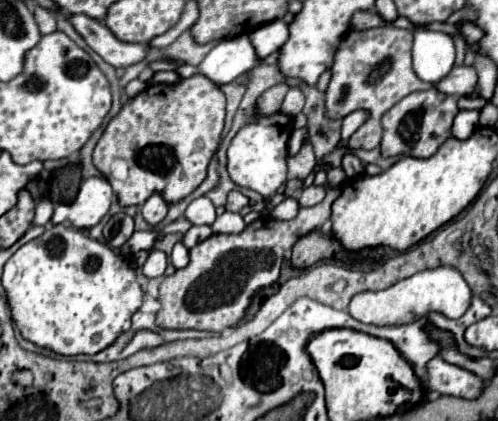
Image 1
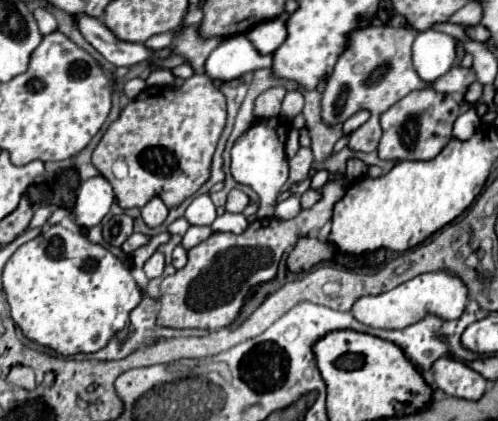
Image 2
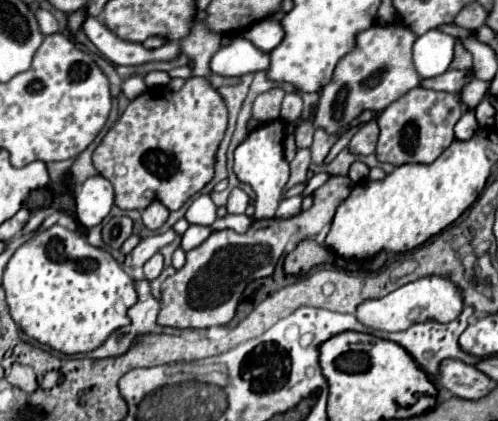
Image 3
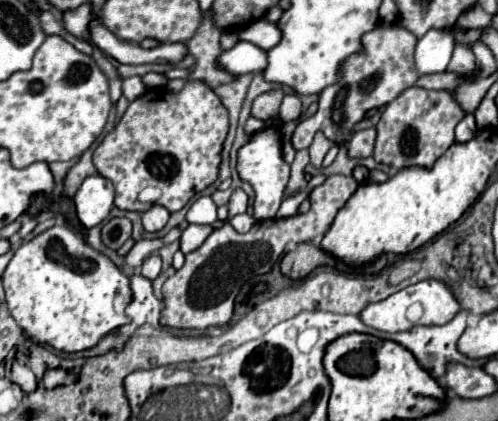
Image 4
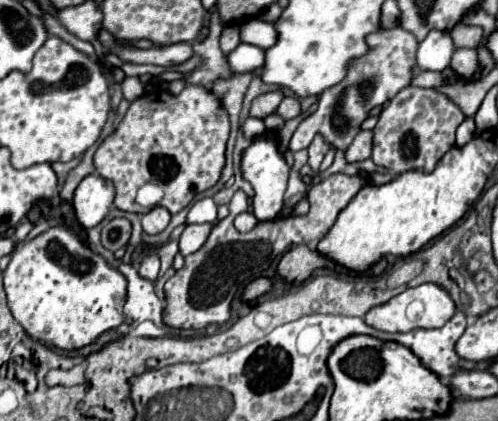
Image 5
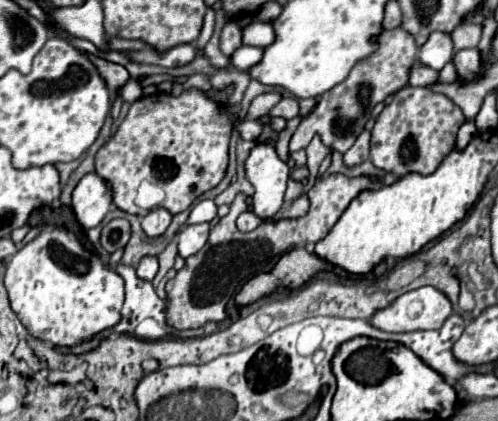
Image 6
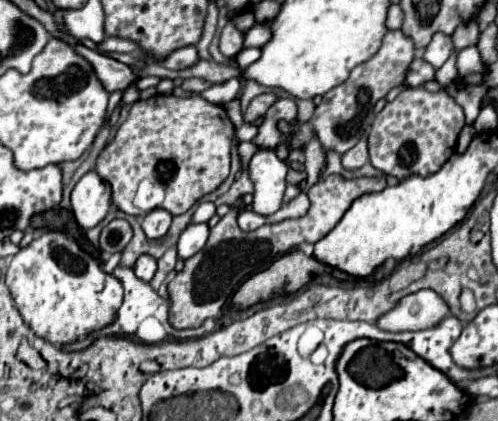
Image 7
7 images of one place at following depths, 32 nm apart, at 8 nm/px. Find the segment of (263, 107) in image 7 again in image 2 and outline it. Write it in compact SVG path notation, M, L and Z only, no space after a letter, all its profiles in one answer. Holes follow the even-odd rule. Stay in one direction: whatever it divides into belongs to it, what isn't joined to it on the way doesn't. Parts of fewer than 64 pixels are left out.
M282 86L262 92L254 104L254 118L258 118L258 120L276 118L280 114L280 104L282 104L284 94L286 94L286 90Z

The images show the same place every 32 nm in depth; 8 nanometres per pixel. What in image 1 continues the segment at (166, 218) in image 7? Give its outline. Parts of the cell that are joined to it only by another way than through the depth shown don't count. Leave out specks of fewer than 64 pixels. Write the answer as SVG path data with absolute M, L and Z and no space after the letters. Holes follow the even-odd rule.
M152 194L142 206L142 216L150 226L160 224L166 218L166 214L168 214L168 204L160 194Z

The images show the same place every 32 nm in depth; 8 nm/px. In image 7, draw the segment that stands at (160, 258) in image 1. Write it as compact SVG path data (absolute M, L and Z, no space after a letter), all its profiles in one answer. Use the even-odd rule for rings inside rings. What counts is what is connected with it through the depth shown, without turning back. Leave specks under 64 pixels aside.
M142 254L142 256L136 260L136 264L134 264L134 274L136 274L140 280L150 282L152 276L154 276L154 272L156 272L156 260L154 260L152 256Z

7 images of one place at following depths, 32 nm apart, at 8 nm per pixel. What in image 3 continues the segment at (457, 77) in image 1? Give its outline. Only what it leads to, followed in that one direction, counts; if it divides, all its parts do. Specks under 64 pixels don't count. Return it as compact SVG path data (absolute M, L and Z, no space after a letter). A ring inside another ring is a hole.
M448 70L440 76L432 76L432 78L422 78L420 86L430 88L430 90L444 90L444 92L452 92L458 94L460 88L472 80L472 72L458 72L458 70Z

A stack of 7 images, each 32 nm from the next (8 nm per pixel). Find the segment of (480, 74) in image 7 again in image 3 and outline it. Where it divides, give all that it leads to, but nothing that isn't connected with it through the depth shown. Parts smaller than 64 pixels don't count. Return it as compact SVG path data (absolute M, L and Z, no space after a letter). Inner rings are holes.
M456 42L456 50L454 50L454 60L450 64L452 70L472 70L472 54L462 46L462 42Z

